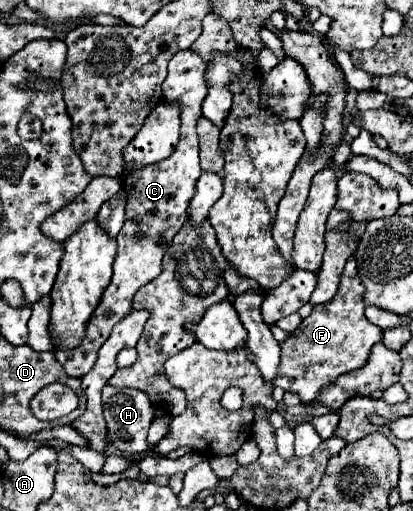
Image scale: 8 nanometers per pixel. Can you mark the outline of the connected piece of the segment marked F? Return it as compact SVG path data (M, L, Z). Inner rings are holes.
M350 256L344 266L336 296L326 304L314 306L312 314L304 318L302 324L292 334L288 334L288 338L280 344L282 362L272 382L274 386L294 392L300 396L304 404L310 404L324 384L330 384L340 374L352 372L366 364L370 348L382 340L382 330L376 328L372 322L368 322L368 318L364 316L366 304L362 300L362 294L364 284L356 274L354 256Z

